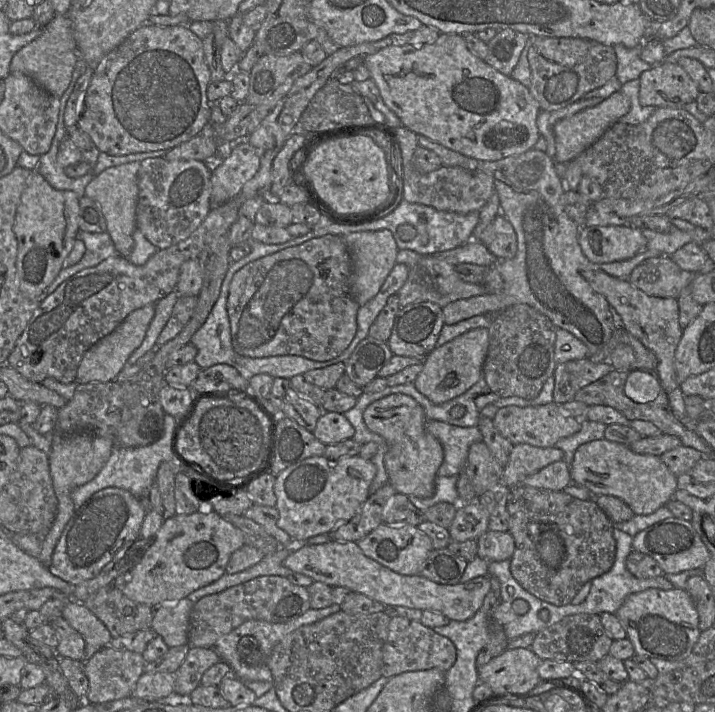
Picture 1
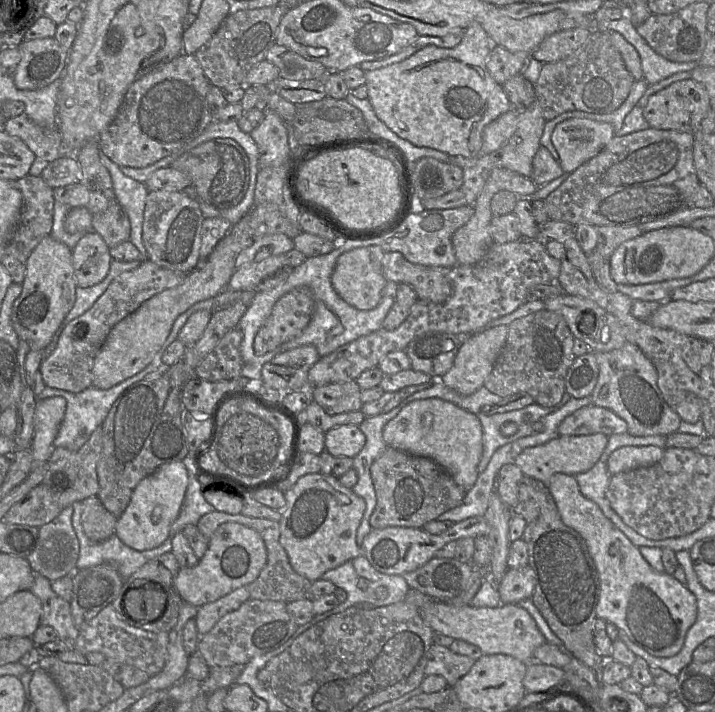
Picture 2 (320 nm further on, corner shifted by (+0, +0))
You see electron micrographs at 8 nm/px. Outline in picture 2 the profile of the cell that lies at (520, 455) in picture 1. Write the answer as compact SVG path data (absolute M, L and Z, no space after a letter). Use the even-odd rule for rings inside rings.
M564 473L554 474L548 488L553 496L565 525L577 531L586 541L590 555L599 572L600 596L597 604L597 618L614 623L629 639L656 657L675 656L683 647L688 630L698 615L696 596L673 575L658 572L640 553L628 537L608 519L600 507L580 492L576 477Z

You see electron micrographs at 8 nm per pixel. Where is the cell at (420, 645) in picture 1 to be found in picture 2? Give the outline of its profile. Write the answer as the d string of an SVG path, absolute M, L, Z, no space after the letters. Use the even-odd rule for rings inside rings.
M433 643L428 653L425 676L440 675L448 685L453 686L472 668L475 660L453 652L449 647Z

